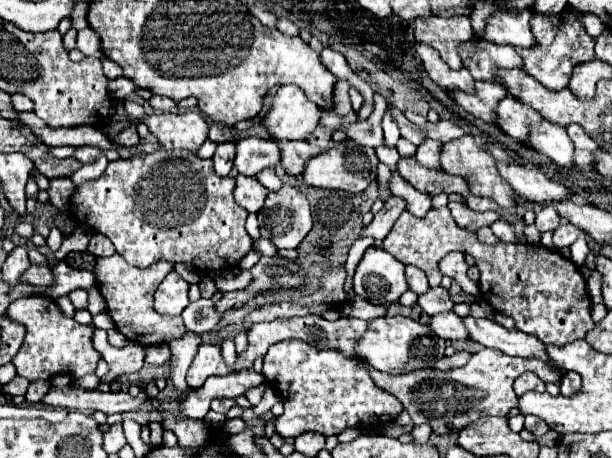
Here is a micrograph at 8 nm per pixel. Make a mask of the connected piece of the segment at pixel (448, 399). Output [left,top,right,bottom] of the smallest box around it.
[366,349,562,435]

